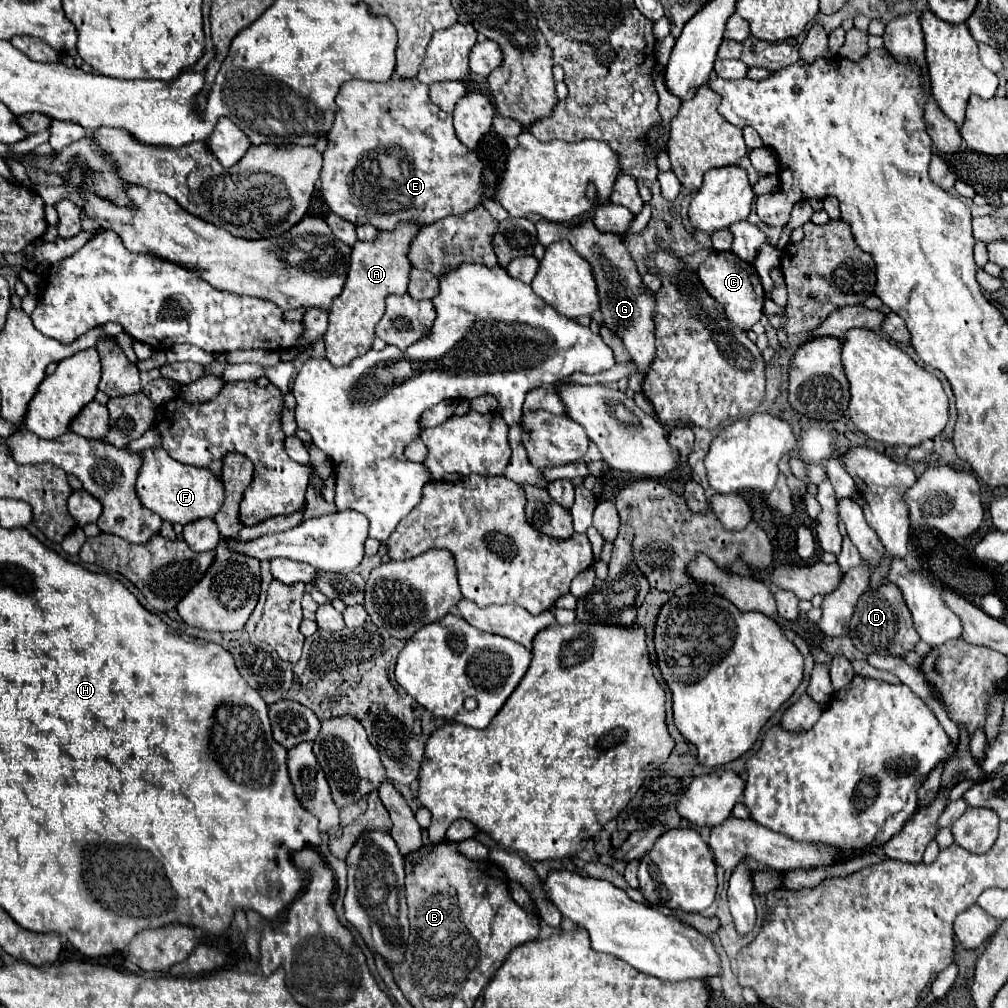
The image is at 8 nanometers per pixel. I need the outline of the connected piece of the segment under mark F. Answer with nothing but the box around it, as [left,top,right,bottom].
[135,446,225,524]

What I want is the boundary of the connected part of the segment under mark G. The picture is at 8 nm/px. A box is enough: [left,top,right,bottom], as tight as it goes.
[537,220,653,374]

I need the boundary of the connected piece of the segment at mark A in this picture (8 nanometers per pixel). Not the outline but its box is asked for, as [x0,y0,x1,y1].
[325,224,421,364]

